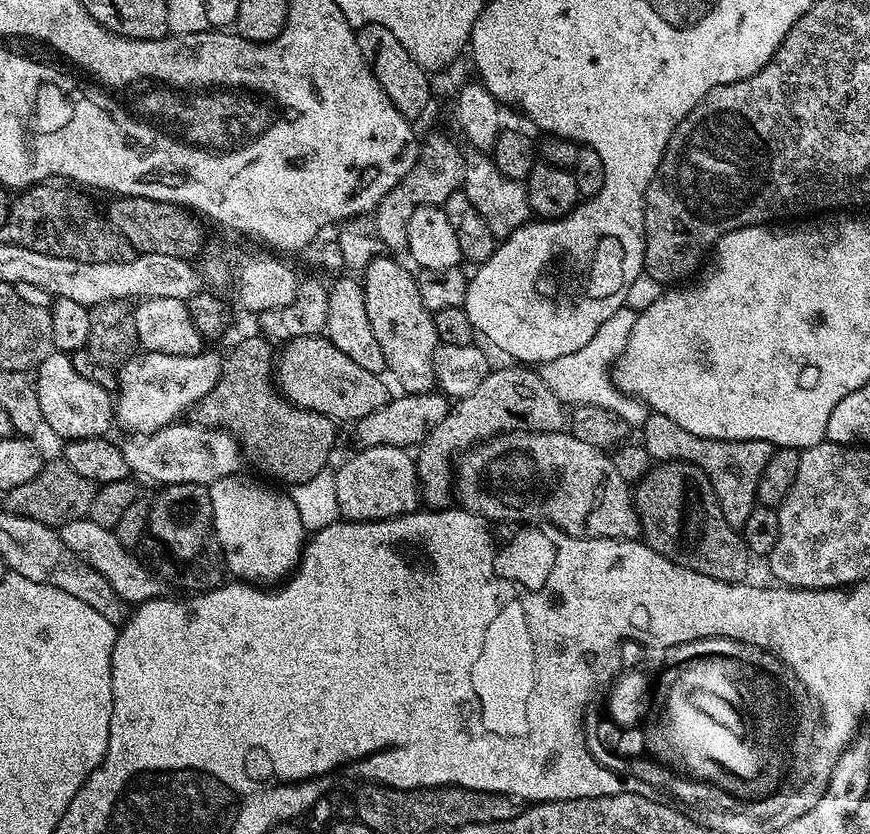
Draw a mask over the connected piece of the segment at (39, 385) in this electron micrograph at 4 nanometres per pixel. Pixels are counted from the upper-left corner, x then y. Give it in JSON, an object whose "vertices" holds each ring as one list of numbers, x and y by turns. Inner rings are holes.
{"vertices":[[52,351,35,369,34,379,44,424,50,431,57,432,61,441,104,436,107,428,113,426,114,400,109,389,90,382,90,378,82,378,82,374,74,370,69,353]]}

